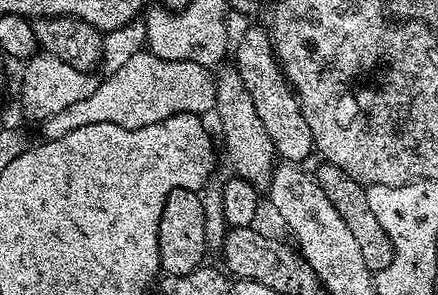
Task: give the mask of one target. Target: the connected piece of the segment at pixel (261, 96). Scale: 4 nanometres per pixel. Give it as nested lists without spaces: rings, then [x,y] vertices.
[[[252,27],[237,43],[235,40],[234,53],[235,49],[234,62],[242,77],[242,85],[246,85],[250,92],[250,101],[254,101],[254,110],[266,128],[266,133],[270,133],[276,155],[289,163],[303,164],[303,159],[314,151],[310,125],[306,125],[300,100],[296,98],[296,92],[292,90],[276,61],[271,34],[265,28],[263,31],[260,27]]]

